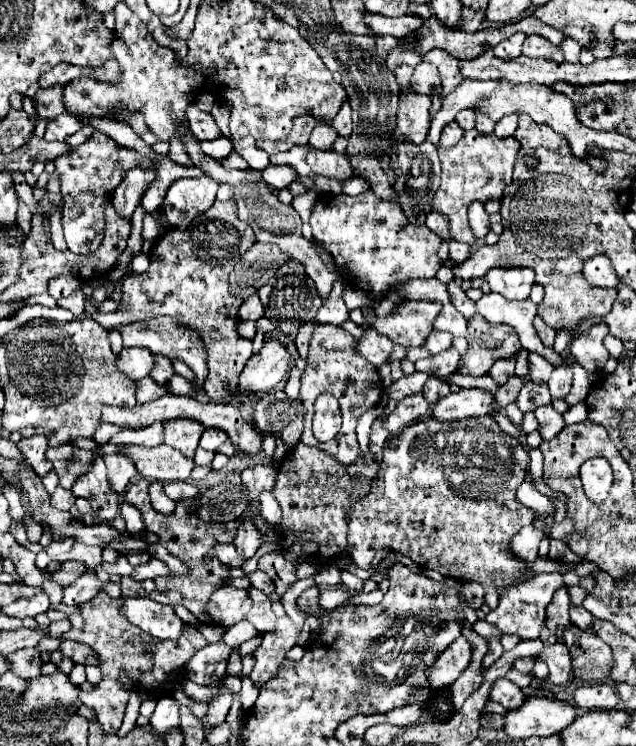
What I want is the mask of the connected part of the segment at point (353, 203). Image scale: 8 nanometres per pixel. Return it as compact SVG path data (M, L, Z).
M372 191L358 197L332 195L316 201L310 227L314 239L334 257L338 275L348 287L382 297L398 283L410 279L432 279L444 265L438 257L440 237L426 227L414 227L404 217L400 203L384 203Z

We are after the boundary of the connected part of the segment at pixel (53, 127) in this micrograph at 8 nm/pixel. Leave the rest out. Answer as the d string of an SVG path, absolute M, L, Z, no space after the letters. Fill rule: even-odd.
M62 113L60 117L48 121L48 129L44 133L46 141L66 141L66 137L74 135L76 131L80 131L84 125L74 119L70 113Z

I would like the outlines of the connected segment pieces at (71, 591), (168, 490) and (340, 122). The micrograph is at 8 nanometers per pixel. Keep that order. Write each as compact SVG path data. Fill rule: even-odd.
M84 573L76 583L64 587L64 605L80 605L100 593L104 583L94 573Z
M168 483L168 485L164 485L164 493L174 501L184 501L184 499L196 497L198 489L190 483Z
M344 103L344 107L338 111L338 115L330 121L330 127L334 127L340 137L348 137L352 133L352 117L350 117L348 103Z

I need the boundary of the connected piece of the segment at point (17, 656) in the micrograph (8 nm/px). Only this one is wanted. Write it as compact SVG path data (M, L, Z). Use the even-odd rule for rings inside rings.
M20 649L12 655L8 655L6 659L10 663L12 673L16 673L22 679L32 679L32 677L42 675L42 671L40 671L42 661L40 661L40 653L36 649Z

